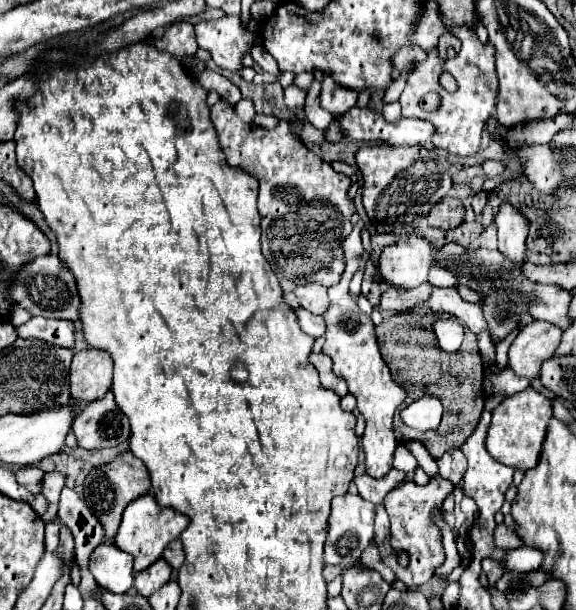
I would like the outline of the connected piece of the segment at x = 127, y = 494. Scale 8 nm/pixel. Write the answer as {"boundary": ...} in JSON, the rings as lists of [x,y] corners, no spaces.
{"boundary":[[[130,451],[120,453],[112,463],[92,469],[84,483],[84,501],[90,511],[98,517],[106,531],[106,541],[114,541],[114,533],[118,533],[118,525],[122,521],[122,513],[130,501],[146,495],[150,491],[150,475],[146,473],[146,465],[138,461]]]}

